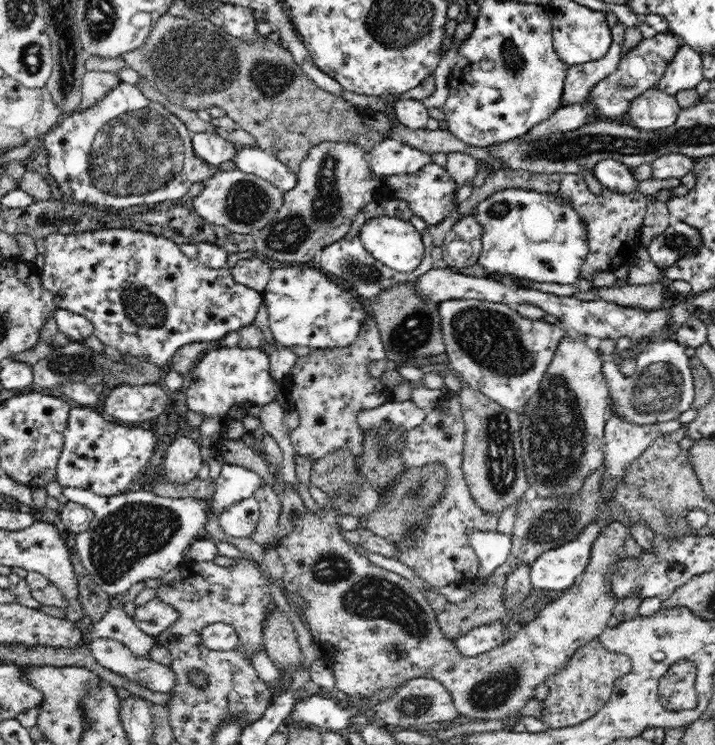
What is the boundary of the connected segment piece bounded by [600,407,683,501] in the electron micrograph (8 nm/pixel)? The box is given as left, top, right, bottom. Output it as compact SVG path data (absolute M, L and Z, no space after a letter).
M609 407L609 416L605 424L604 431L604 482L602 482L602 490L600 495L604 497L604 501L609 501L613 492L615 491L615 484L620 481L625 475L625 470L628 465L636 460L637 456L640 456L645 448L648 448L649 444L660 435L666 435L668 432L678 430L683 425L682 422L678 422L678 419L674 419L663 423L654 423L647 425L638 425L631 423L618 417L618 413L614 411L614 407Z

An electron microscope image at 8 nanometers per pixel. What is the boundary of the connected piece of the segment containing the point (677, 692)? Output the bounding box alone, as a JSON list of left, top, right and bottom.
[658,661,696,709]

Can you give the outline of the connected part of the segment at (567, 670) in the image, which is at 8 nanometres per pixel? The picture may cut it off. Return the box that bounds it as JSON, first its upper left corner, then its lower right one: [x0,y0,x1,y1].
[539,637,632,729]

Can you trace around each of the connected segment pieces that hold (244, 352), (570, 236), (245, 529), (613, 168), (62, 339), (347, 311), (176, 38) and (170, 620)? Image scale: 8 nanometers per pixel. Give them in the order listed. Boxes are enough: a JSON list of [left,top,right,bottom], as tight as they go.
[[186,345,280,424],[474,188,589,284],[219,496,260,538],[594,160,639,194],[10,317,75,366],[262,263,367,348],[121,12,392,175],[132,597,178,637]]

